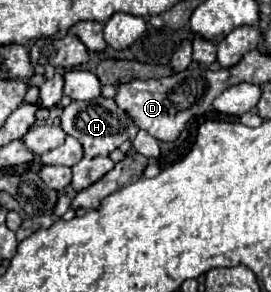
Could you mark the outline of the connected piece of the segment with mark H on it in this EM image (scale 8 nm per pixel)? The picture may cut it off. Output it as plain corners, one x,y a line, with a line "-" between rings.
94,98
86,102
74,100
70,106
64,108
62,116
62,128
66,134
74,136
82,146
84,146
84,156
94,158
94,156
108,156
112,150
116,150
124,140
132,140
138,132
138,126
116,106
112,98

